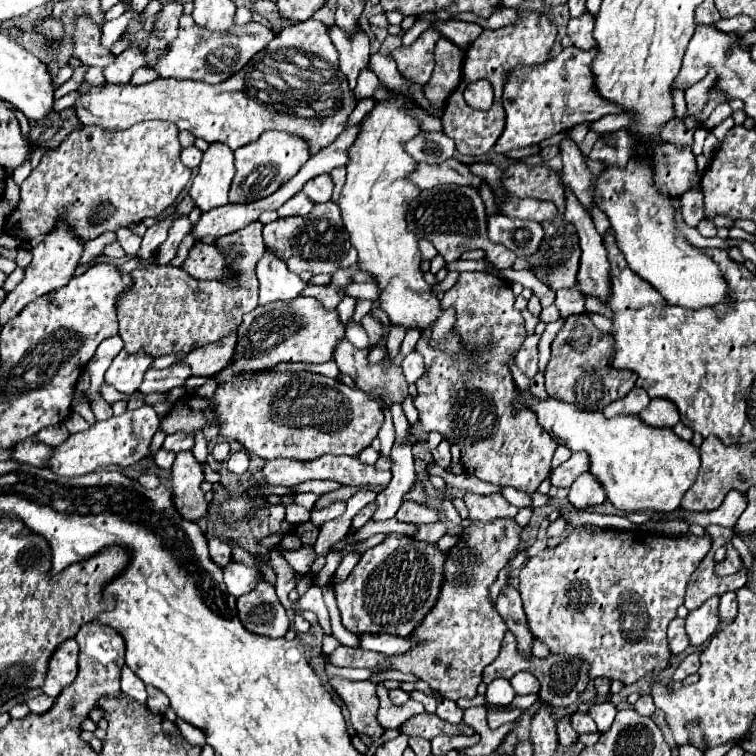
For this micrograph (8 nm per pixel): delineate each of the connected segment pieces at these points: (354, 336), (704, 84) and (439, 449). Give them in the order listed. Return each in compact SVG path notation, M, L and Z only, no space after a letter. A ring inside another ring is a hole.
M352 320L348 322L348 332L346 332L346 338L356 346L356 348L370 348L368 344L368 334L362 330L360 324L354 324Z
M708 72L704 80L700 80L698 84L694 84L692 88L688 88L688 90L684 92L686 104L688 104L690 112L700 112L700 110L702 110L706 98L708 98L708 92L710 92L710 88L714 86L714 80L716 80L716 74L714 74L714 72Z
M442 440L434 450L432 450L432 456L434 456L434 462L442 468L448 468L450 466L450 442Z

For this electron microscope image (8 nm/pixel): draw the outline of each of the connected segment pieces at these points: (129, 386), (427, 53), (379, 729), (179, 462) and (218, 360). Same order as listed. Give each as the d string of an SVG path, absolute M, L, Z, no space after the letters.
M124 350L114 358L112 366L106 370L106 384L114 386L122 394L132 394L138 390L144 372L150 368L152 358L146 352L126 354Z
M428 28L418 36L418 40L404 48L396 48L390 52L390 56L396 60L398 70L404 78L408 78L414 84L426 84L434 70L434 44L442 34L434 28Z
M332 678L330 686L342 698L350 712L350 722L358 734L366 734L372 742L380 740L386 732L382 724L378 724L376 714L380 710L380 700L376 696L374 682L350 682L344 678Z
M190 450L176 454L172 466L174 504L178 512L192 522L200 518L208 508L204 492L200 490L202 482L204 482L204 464L200 464Z
M232 332L228 338L222 338L220 342L200 346L200 348L188 352L180 362L188 364L194 376L210 378L232 362L234 346L236 346L236 332Z

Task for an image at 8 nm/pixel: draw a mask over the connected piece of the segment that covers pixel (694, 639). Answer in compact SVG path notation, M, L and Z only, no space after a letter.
M720 596L708 598L708 602L704 602L704 606L692 610L686 616L686 632L690 636L690 644L700 646L712 638L712 634L716 632L716 628L720 624L718 604L720 604Z

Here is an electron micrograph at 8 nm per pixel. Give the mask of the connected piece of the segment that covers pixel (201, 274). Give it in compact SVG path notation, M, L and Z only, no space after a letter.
M196 242L190 248L188 258L182 262L180 268L198 280L212 280L212 278L226 276L226 262L222 254L214 246L208 246L202 242Z

